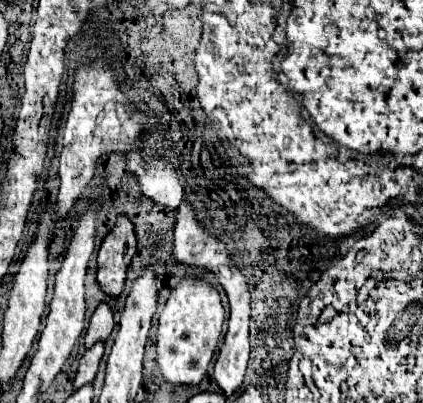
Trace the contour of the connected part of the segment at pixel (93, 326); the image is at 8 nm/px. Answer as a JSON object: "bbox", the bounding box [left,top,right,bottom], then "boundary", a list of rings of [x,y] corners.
{"bbox":[85,303,115,349],"boundary":[[[101,303],[89,321],[89,329],[85,335],[85,349],[91,349],[99,341],[107,341],[107,337],[113,331],[113,325],[115,325],[113,311],[109,309],[109,305]]]}

